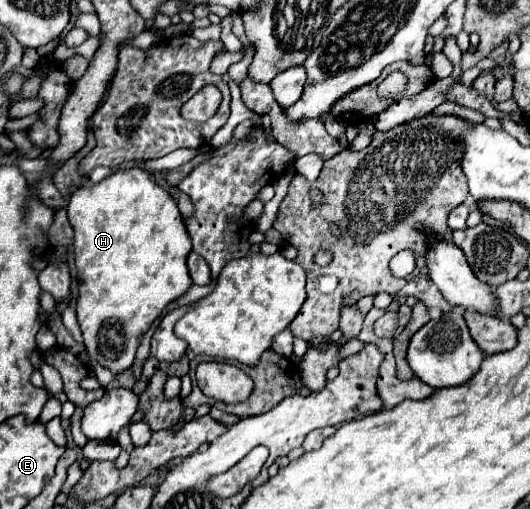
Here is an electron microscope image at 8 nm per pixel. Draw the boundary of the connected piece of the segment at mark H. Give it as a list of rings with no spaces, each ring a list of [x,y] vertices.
[[[129,169],[105,177],[91,187],[79,187],[69,199],[69,221],[74,229],[74,255],[79,277],[77,321],[83,333],[85,349],[91,359],[111,373],[131,369],[141,335],[151,327],[167,303],[183,295],[193,283],[187,273],[187,255],[191,251],[189,235],[175,199],[155,183],[143,169]]]

